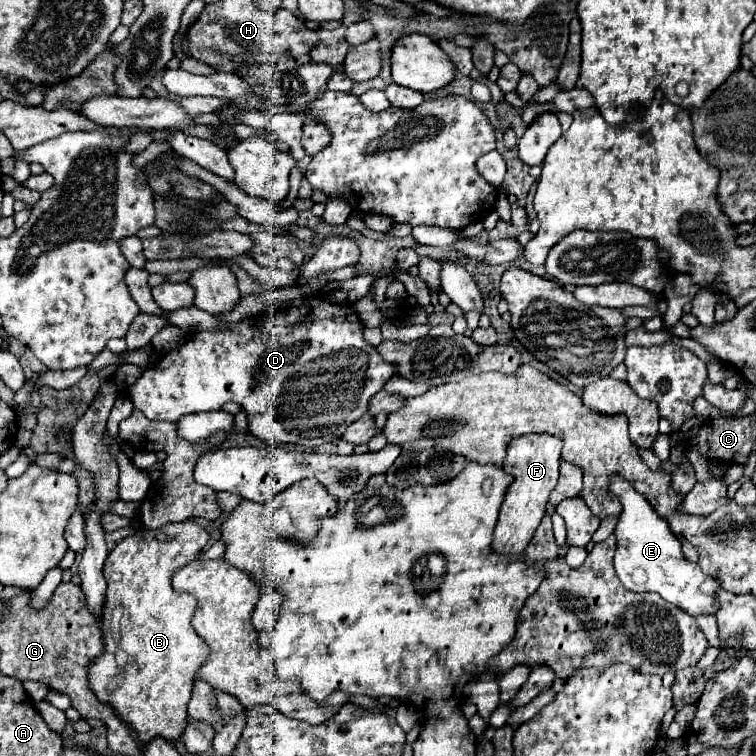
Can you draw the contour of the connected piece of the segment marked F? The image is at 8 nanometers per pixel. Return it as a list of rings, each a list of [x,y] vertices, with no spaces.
[[[527,433],[511,439],[507,447],[507,457],[503,461],[503,469],[515,477],[515,481],[509,485],[505,501],[499,511],[499,521],[493,533],[491,549],[497,555],[511,555],[521,557],[527,543],[531,541],[535,529],[539,527],[545,505],[549,501],[549,493],[557,485],[559,477],[559,461],[561,461],[561,447],[563,439],[559,435],[543,435],[543,433]]]

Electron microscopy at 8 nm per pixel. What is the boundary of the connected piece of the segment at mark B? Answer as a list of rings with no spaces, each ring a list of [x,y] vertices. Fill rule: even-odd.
[[[181,521],[157,531],[137,531],[119,541],[105,559],[107,595],[101,619],[105,651],[91,663],[89,679],[95,695],[115,707],[141,743],[155,735],[175,741],[187,725],[191,685],[209,647],[191,627],[197,599],[189,593],[175,595],[171,577],[179,567],[197,559],[207,541],[203,527]]]

